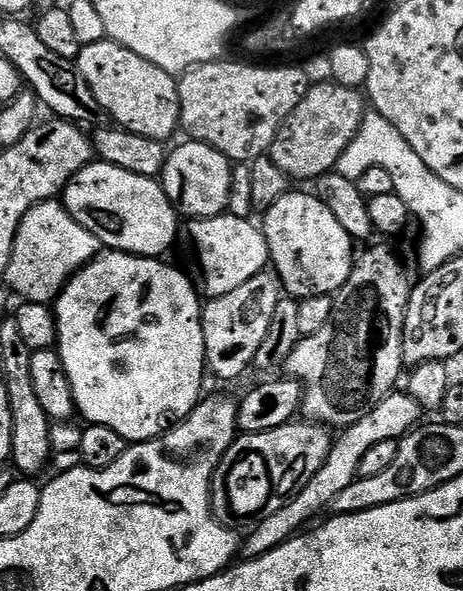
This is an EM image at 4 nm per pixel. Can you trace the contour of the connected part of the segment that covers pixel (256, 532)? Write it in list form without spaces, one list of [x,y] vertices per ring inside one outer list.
[[[393,391],[389,393],[386,399],[382,399],[382,403],[378,403],[378,407],[374,407],[369,413],[362,415],[362,419],[358,419],[358,423],[348,426],[333,440],[332,450],[326,463],[322,463],[318,475],[314,475],[314,479],[310,479],[308,486],[297,497],[290,499],[290,503],[286,503],[286,507],[282,507],[282,511],[274,511],[274,515],[270,515],[270,519],[259,522],[247,534],[249,537],[243,538],[243,556],[248,559],[261,557],[272,549],[278,548],[282,543],[286,543],[291,537],[297,536],[307,526],[304,525],[307,521],[314,520],[323,509],[327,510],[336,496],[342,491],[346,491],[346,487],[350,487],[350,483],[356,481],[358,463],[362,463],[362,458],[366,456],[366,451],[370,451],[370,447],[387,441],[399,441],[404,434],[412,432],[417,425],[421,424],[422,417],[420,416],[422,416],[420,405],[408,392]]]

